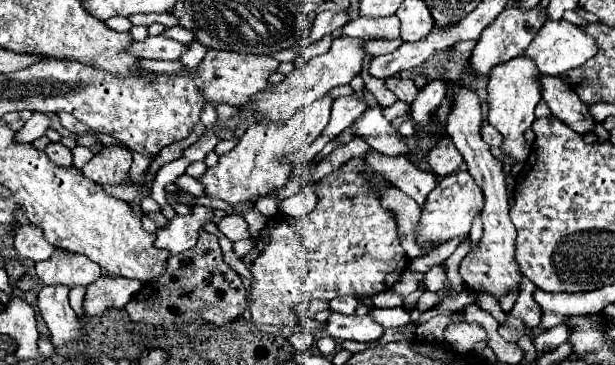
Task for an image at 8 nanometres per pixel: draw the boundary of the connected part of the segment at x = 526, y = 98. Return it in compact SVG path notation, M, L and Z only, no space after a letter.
M526 54L516 56L500 66L492 68L490 82L488 82L488 124L492 124L502 136L504 144L502 150L510 154L516 160L526 160L528 158L528 144L524 140L524 130L532 126L534 122L534 108L542 98L542 86L540 86L540 72L536 70L536 62L532 58L526 58Z

